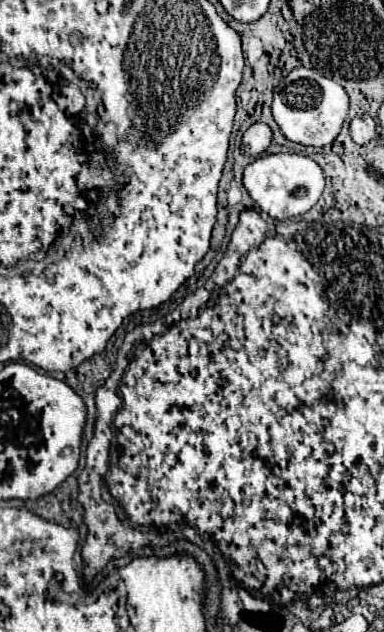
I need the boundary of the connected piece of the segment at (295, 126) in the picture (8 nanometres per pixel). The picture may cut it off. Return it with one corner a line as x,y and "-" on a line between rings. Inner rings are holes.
298,67
290,71
282,83
274,89
274,101
272,101
272,115
278,123
282,135
288,141
310,145
310,147
324,147
332,143
348,115
348,95
342,85
334,83
332,79
320,75
314,69

